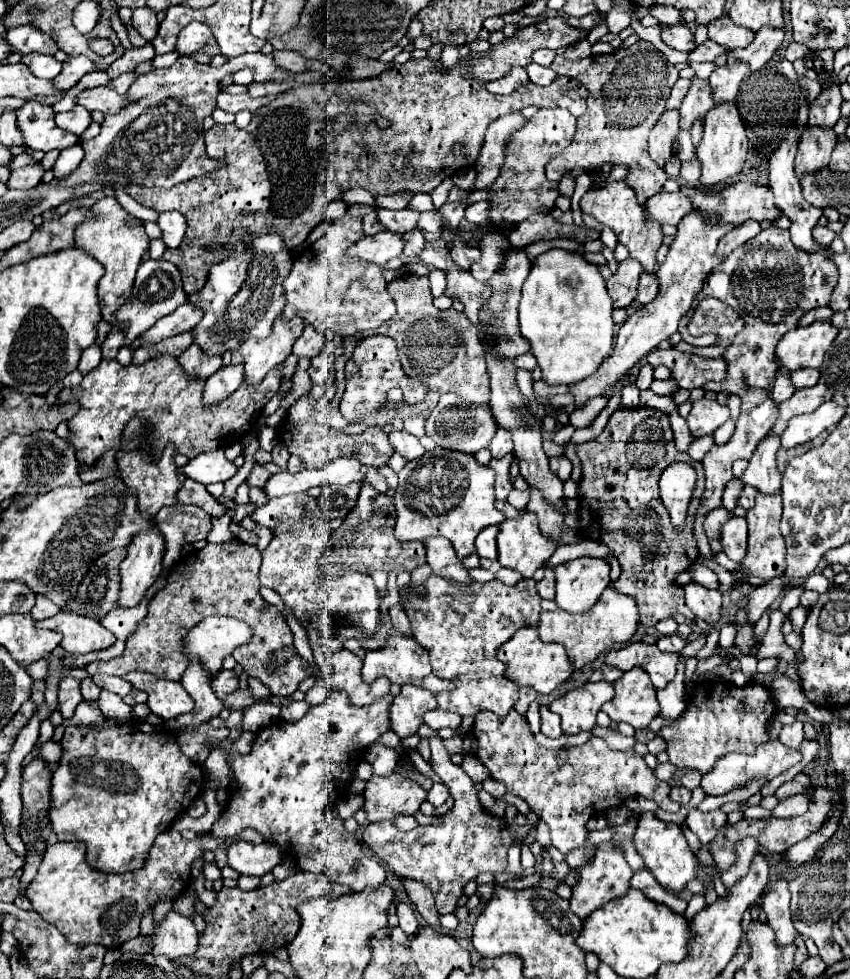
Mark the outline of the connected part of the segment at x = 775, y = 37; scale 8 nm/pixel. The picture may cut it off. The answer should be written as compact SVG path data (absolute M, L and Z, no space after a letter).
M764 27L756 33L756 39L752 45L748 45L744 49L734 49L730 53L728 65L732 65L734 61L740 59L740 61L746 61L752 71L756 71L774 55L774 51L780 47L782 39L784 39L784 29Z

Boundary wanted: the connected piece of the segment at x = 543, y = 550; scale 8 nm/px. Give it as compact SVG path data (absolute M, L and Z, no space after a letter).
M522 511L518 519L506 519L498 525L498 561L508 569L520 571L522 577L532 577L556 549L528 515L528 511Z

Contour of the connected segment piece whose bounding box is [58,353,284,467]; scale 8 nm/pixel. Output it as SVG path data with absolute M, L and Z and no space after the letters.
M162 353L160 357L148 359L148 363L144 363L144 365L130 363L128 367L120 365L116 359L112 359L112 361L102 359L96 369L92 369L90 373L84 375L84 379L78 387L64 387L60 391L58 401L60 403L66 403L66 401L80 403L80 411L68 421L68 425L70 425L70 441L76 449L78 465L82 465L82 467L92 465L92 461L96 461L108 449L120 449L122 447L122 429L128 423L128 419L136 413L146 419L148 429L150 429L150 435L144 441L144 449L162 451L166 443L174 443L176 453L182 453L188 459L194 459L202 451L216 449L216 447L228 447L236 441L242 441L246 435L250 435L254 431L254 419L262 417L264 405L280 389L282 369L284 369L284 363L276 365L276 369L272 373L268 373L268 377L264 377L264 381L260 385L248 385L248 381L242 381L242 385L224 401L220 401L216 405L204 405L202 403L204 381L190 381L190 377L184 377L184 369L180 369L178 359L168 357L168 353Z

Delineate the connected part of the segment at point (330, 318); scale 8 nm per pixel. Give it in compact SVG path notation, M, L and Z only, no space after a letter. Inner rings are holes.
M350 213L334 219L330 229L320 241L314 243L314 259L298 257L290 275L284 281L286 307L284 317L302 317L312 323L322 335L354 335L358 331L378 329L382 323L394 317L396 307L386 289L382 269L378 265L368 265L364 261L352 261L346 249L352 247L360 237L364 237L362 219ZM332 331L332 333L328 333Z

